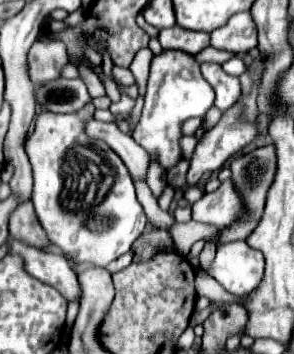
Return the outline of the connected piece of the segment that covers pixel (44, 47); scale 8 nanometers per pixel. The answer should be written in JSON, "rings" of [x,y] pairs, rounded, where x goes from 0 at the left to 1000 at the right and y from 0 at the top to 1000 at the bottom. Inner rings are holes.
{"rings":[[[119,119],[99,147],[99,215],[119,237],[194,226],[201,198],[235,175],[214,119]]]}

